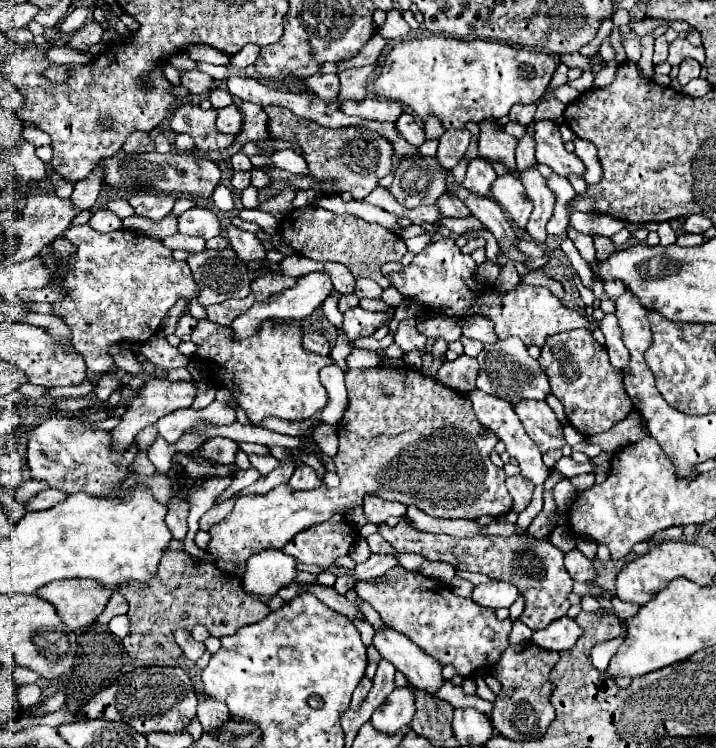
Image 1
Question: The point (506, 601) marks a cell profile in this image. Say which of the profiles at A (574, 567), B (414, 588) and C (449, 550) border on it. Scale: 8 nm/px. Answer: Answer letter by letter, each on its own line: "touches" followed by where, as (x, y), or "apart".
A: apart
B: touches (480, 605)
C: touches (509, 583)

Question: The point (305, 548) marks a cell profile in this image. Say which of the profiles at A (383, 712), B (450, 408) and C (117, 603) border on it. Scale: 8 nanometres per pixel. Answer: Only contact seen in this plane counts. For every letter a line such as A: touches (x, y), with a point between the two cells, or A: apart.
A: apart
B: touches (311, 527)
C: apart

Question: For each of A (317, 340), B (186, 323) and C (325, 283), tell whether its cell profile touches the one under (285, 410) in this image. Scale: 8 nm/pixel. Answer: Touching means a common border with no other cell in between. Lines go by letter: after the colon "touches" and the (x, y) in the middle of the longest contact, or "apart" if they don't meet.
A: touches (311, 351)
B: touches (193, 328)
C: touches (259, 326)

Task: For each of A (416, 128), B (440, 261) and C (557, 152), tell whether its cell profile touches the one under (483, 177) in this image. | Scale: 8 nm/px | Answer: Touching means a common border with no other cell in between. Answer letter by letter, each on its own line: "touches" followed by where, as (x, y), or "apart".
A: apart
B: apart
C: apart

